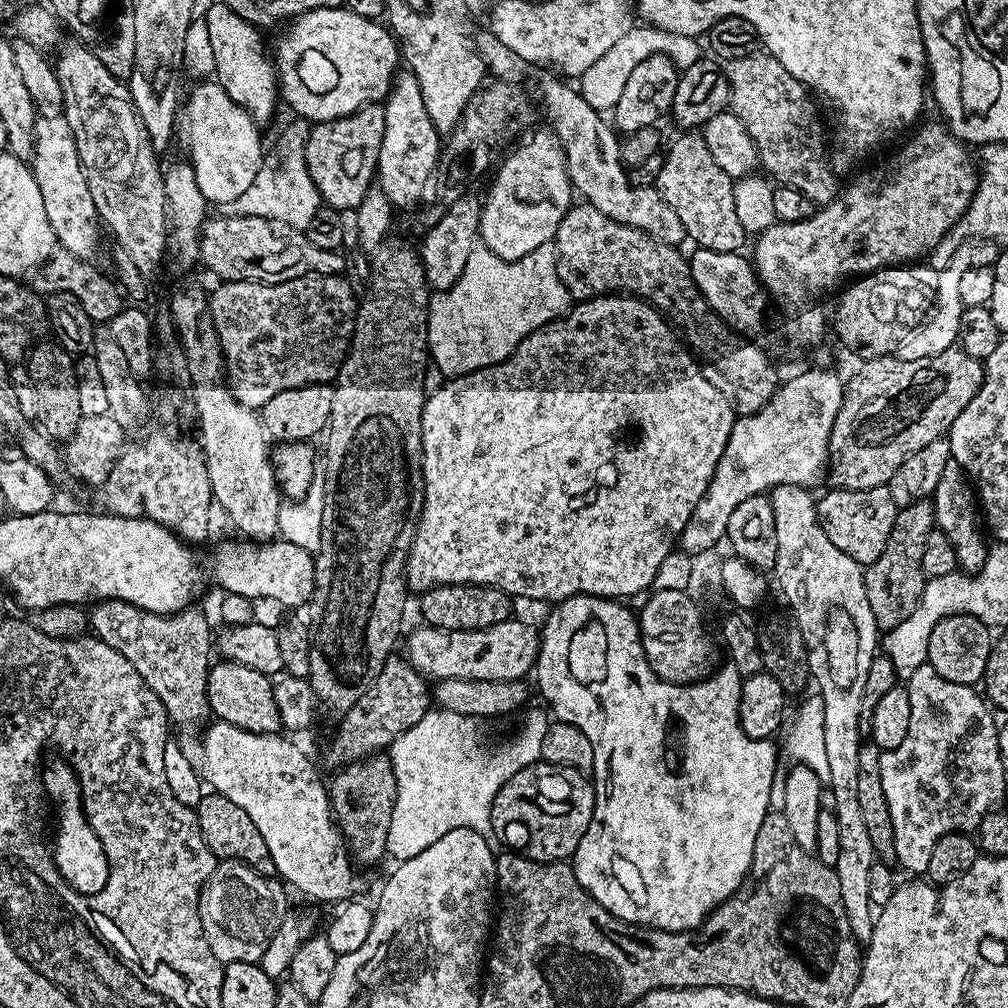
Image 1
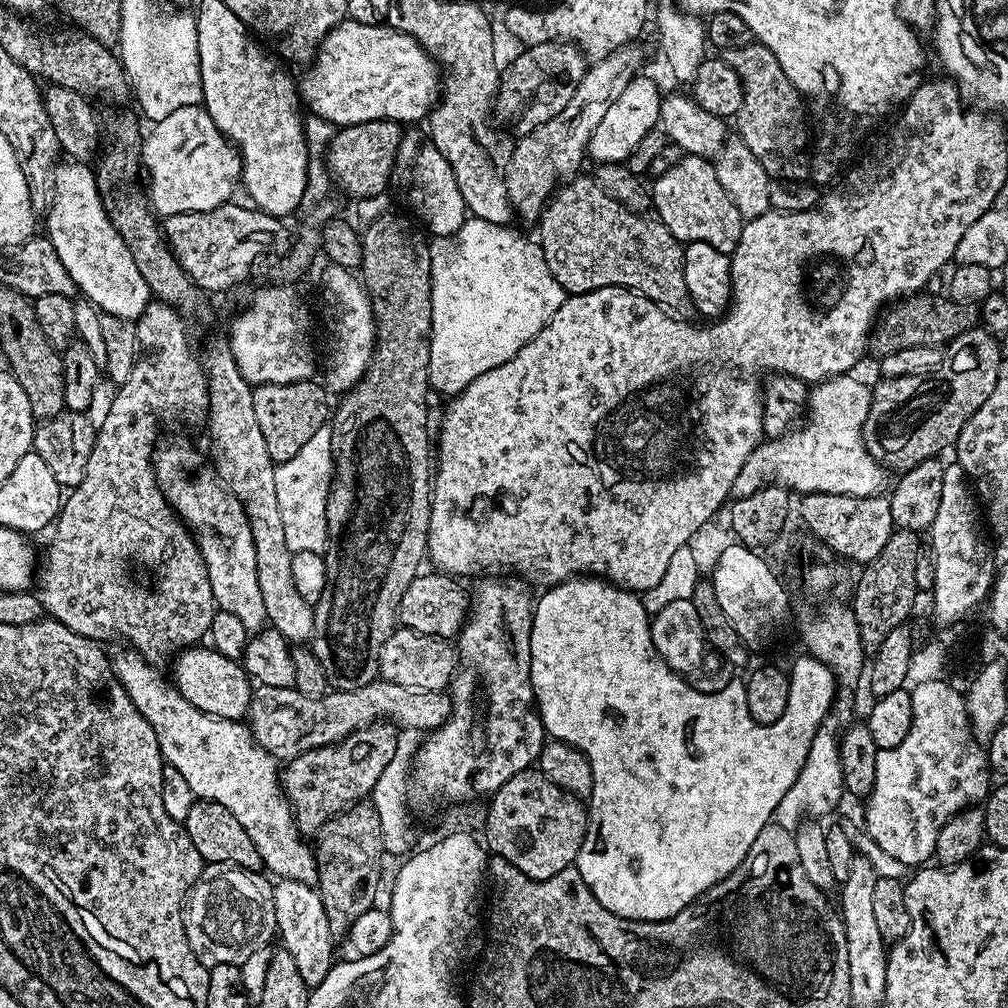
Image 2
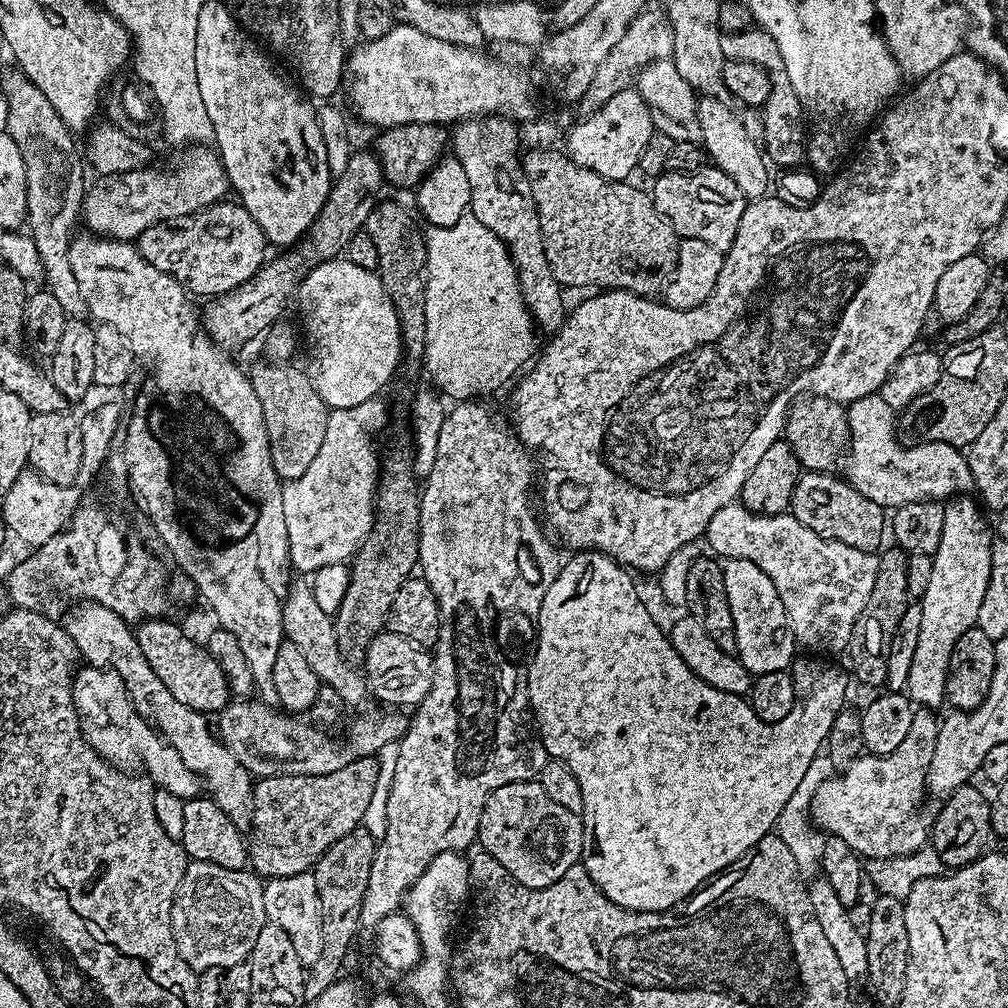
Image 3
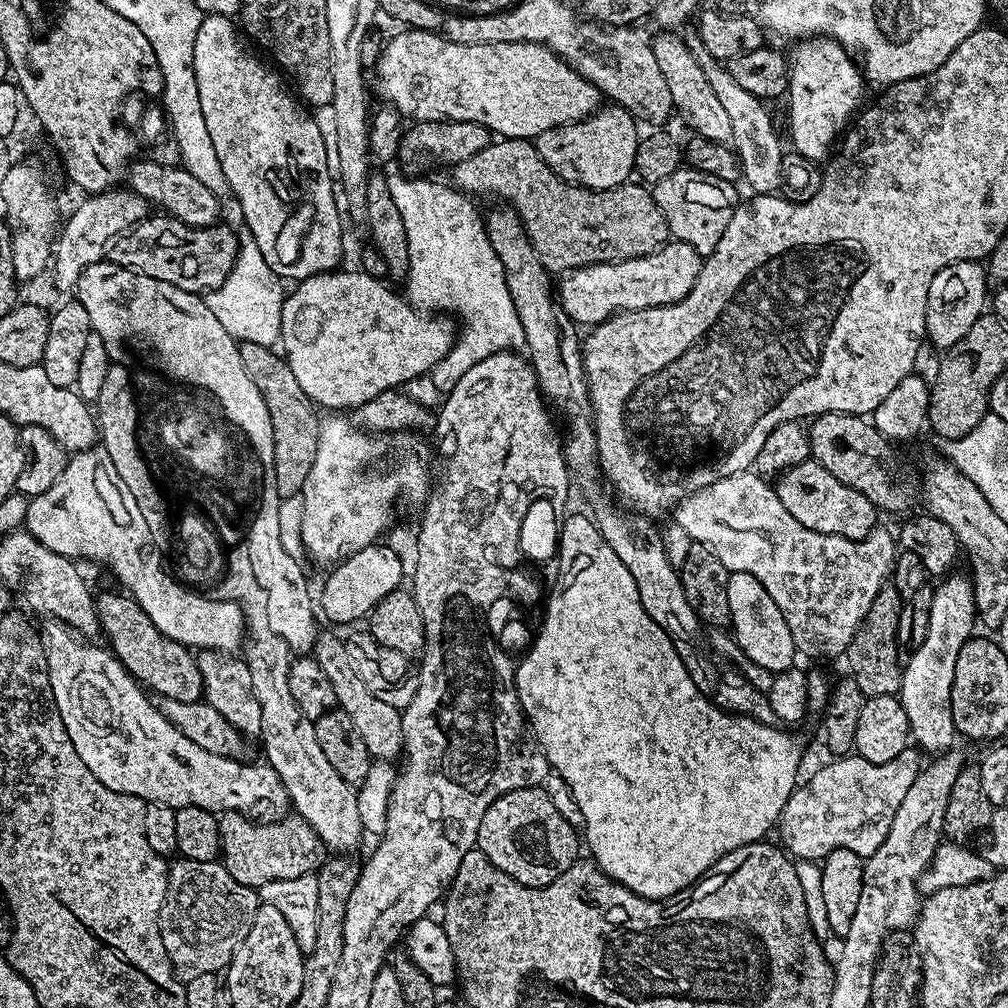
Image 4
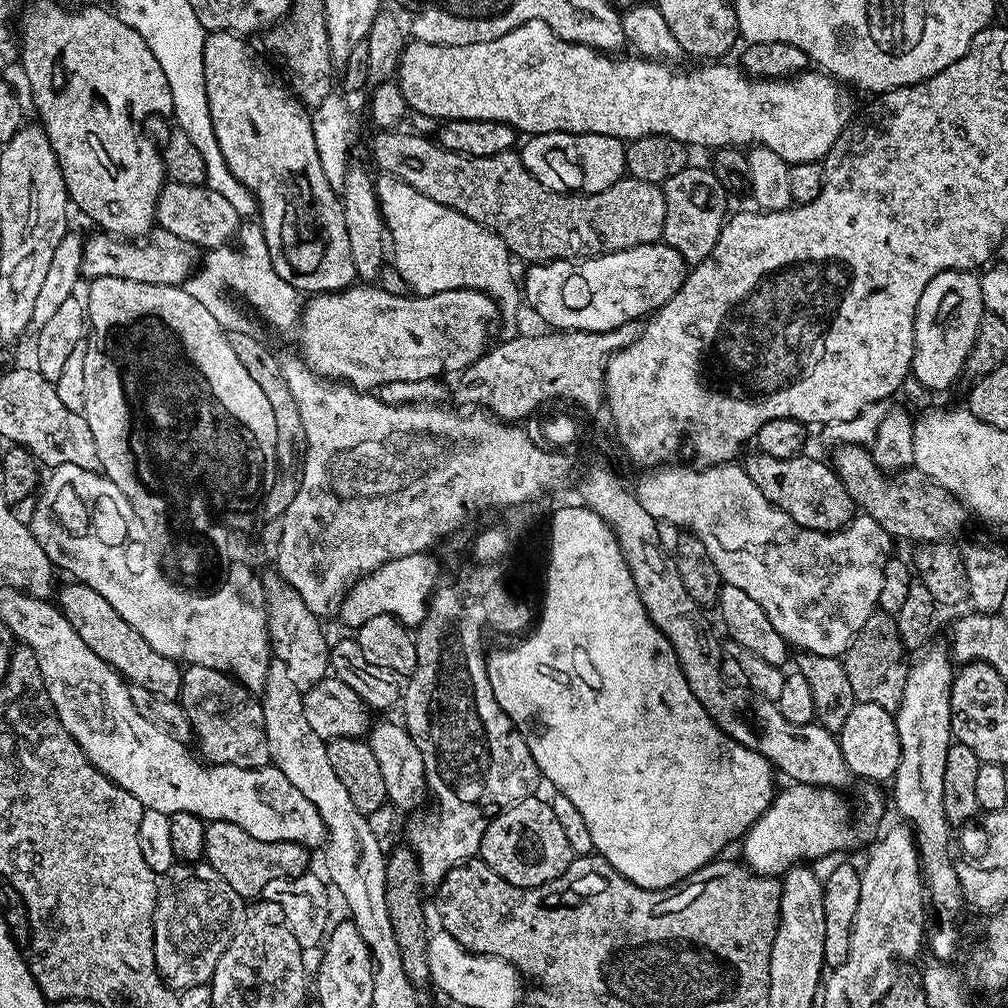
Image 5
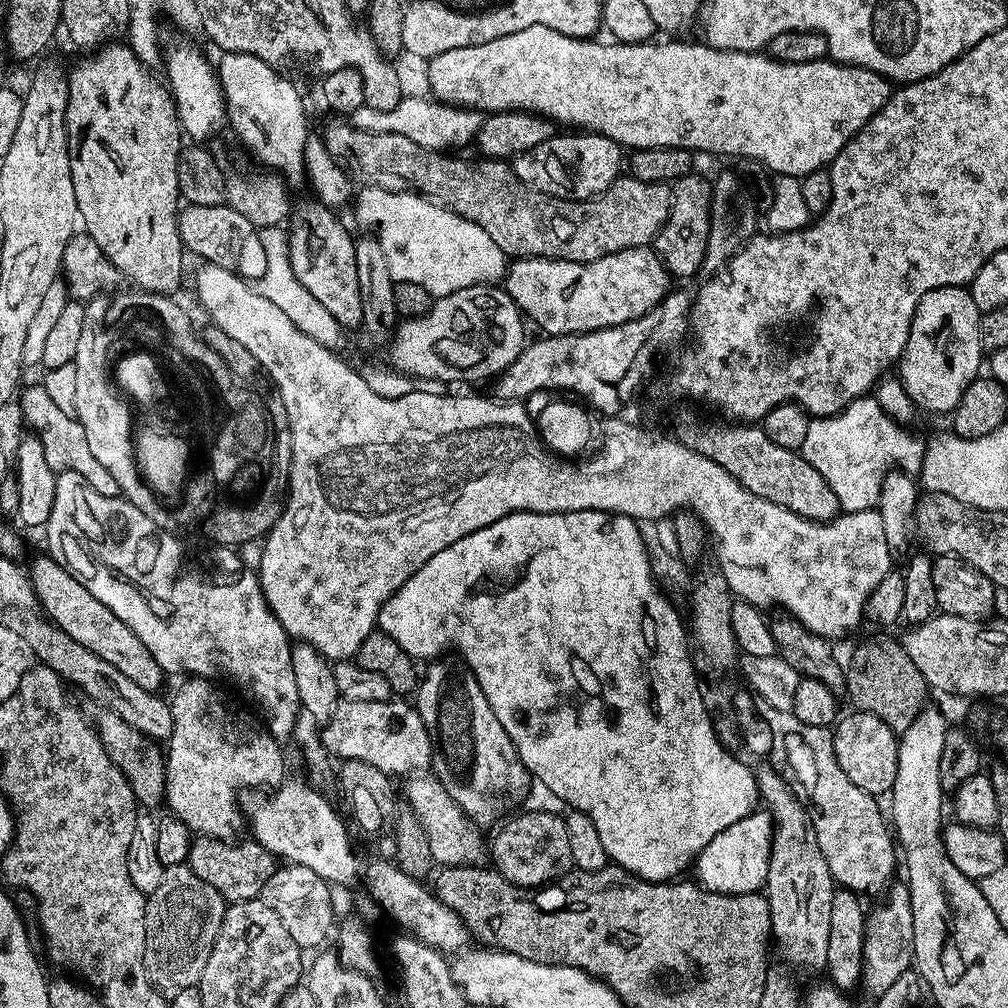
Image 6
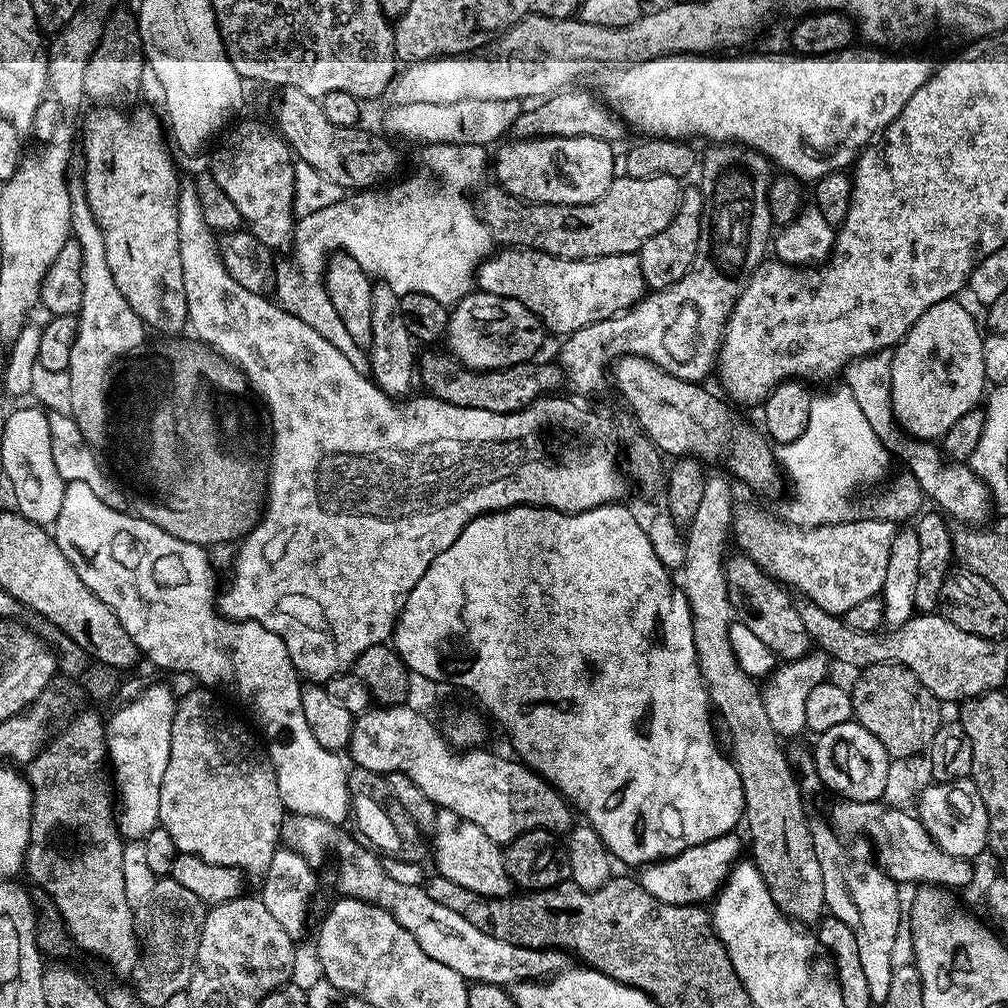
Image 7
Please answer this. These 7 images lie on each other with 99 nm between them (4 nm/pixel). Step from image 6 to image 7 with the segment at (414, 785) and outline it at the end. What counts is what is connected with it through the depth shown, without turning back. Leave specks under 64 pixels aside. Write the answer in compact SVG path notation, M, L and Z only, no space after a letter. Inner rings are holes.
M437 809L434 828L436 830L436 868L439 875L485 898L504 898L514 888L514 881L504 865L501 845L495 844L478 826L458 818L453 811Z

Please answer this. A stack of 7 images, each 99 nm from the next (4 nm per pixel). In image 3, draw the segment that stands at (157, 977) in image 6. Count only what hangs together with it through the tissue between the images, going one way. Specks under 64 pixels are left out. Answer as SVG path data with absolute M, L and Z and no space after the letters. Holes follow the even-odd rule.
M189 861L183 880L171 904L171 930L175 946L183 960L198 974L206 969L229 970L244 964L250 957L254 942L268 923L263 881L253 872L230 871L208 862Z

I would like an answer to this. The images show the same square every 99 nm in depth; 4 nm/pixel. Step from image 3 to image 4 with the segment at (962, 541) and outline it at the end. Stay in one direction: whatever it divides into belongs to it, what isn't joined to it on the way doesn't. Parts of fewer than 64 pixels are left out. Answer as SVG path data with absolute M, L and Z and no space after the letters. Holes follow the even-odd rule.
M949 574L937 583L940 585L935 585L926 638L922 646L918 646L918 650L907 657L900 678L898 699L906 710L911 739L925 753L947 753L952 748L952 739L957 739L954 720L951 717L954 666L963 644L974 636L972 627L977 627L978 624L971 579L967 575L956 575Z

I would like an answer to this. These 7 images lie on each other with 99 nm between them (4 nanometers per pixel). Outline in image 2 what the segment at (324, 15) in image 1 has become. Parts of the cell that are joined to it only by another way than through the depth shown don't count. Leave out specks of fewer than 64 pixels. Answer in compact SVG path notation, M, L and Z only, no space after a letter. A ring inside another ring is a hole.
M346 18L321 41L310 71L312 80L299 81L300 99L309 113L335 126L371 120L423 121L438 100L436 61L418 41L384 22L370 25Z

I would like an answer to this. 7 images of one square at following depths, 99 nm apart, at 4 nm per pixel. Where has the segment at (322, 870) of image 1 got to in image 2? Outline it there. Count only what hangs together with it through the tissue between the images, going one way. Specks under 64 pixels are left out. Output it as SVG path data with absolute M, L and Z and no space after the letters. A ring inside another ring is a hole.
M124 646L121 652L111 653L110 672L113 677L116 675L115 683L126 690L138 714L150 722L158 738L160 755L167 767L178 770L178 774L186 778L193 797L226 806L226 810L242 822L261 854L263 867L272 871L273 877L315 885L316 853L296 826L292 806L282 791L278 768L276 772L278 761L253 740L251 731L241 721L223 720L190 706L190 702L186 702L175 687L169 683L167 686L160 672L131 647Z

